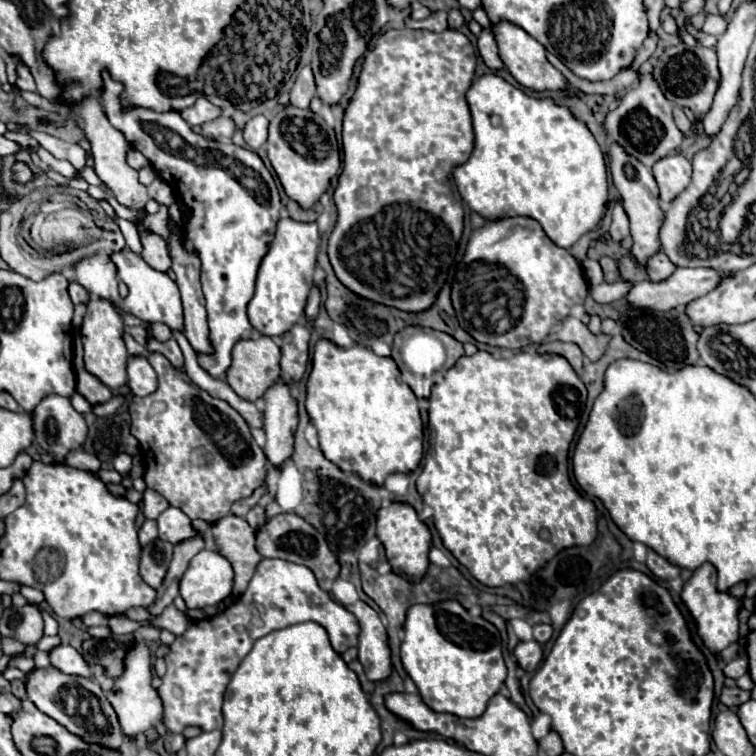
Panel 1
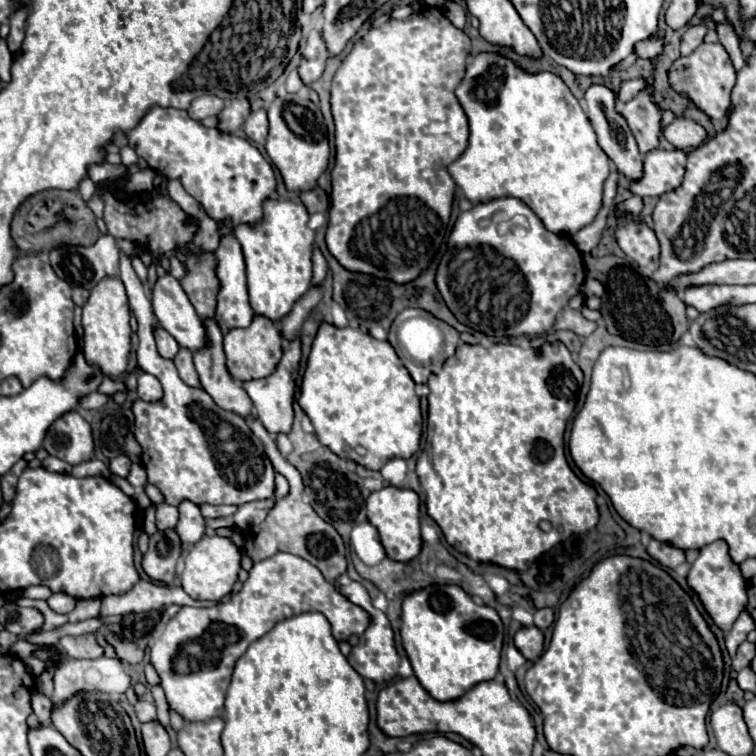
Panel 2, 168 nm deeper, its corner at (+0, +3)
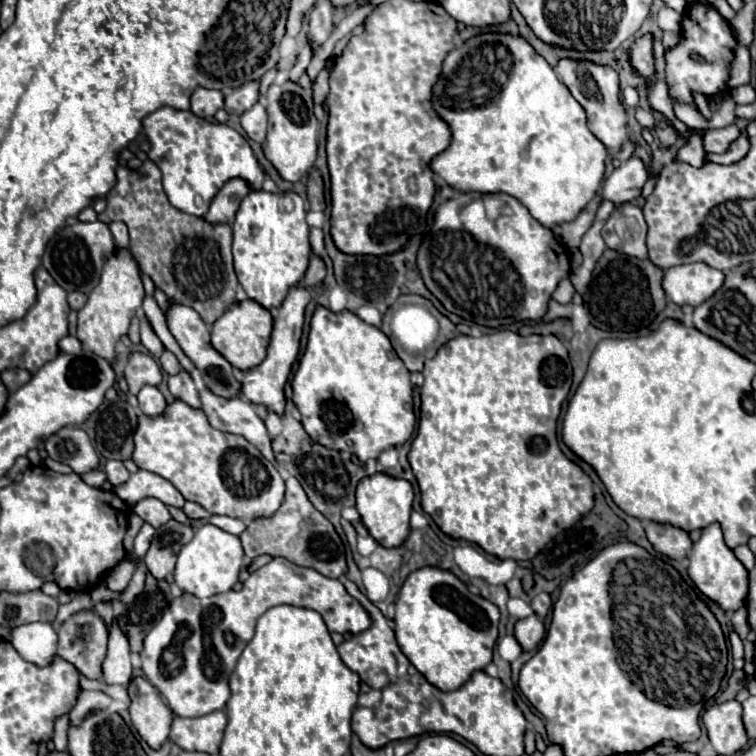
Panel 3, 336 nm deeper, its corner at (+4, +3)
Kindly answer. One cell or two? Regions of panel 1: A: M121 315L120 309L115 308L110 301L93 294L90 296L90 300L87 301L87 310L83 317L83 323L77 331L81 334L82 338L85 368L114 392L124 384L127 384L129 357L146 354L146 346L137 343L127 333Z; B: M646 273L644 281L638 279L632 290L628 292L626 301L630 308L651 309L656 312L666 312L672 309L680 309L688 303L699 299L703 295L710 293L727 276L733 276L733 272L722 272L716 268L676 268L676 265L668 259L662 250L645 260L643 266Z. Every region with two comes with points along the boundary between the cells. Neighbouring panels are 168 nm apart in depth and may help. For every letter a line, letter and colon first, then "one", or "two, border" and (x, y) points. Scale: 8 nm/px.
A: two, border (125, 329), (123, 332), (123, 344), (129, 356)
B: two, border (677, 268), (665, 278), (657, 281), (645, 278)

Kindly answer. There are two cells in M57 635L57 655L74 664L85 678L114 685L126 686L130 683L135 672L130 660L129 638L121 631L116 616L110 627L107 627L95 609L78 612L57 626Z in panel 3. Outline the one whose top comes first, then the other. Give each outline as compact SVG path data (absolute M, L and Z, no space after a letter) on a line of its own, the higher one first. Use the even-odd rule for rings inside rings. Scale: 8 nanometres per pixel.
M91 608L77 614L72 614L68 620L61 622L57 626L57 635L59 638L57 655L74 664L85 678L101 681L103 678L102 665L109 642L109 627L107 627L101 616L98 616L95 609Z
M115 616L109 627L109 642L102 665L103 678L101 681L107 684L128 685L135 674L130 654L128 635L121 631L121 626Z

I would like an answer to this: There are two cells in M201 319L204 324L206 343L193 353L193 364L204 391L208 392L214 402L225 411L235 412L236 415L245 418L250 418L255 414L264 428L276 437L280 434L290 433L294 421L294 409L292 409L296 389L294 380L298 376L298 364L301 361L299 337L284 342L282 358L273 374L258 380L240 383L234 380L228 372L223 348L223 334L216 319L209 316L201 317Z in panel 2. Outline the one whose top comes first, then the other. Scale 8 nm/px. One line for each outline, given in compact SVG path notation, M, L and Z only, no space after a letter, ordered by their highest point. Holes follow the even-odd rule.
M205 316L201 317L201 319L204 324L206 343L193 353L193 364L198 373L200 385L202 385L204 391L208 392L208 395L212 396L212 399L220 408L224 408L225 411L235 412L236 415L250 418L254 414L253 402L249 399L248 393L241 387L241 383L234 380L228 372L222 331L220 331L215 318Z
M299 337L294 340L284 342L283 355L280 363L277 364L273 374L258 380L249 380L241 383L241 387L248 393L249 399L253 402L253 411L256 417L263 424L264 428L278 436L280 434L290 433L294 421L294 391L296 389L296 380L298 376L298 364L301 361L301 342Z

